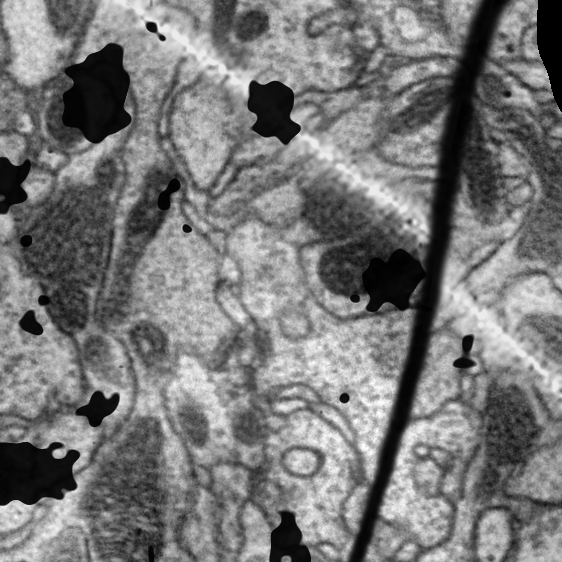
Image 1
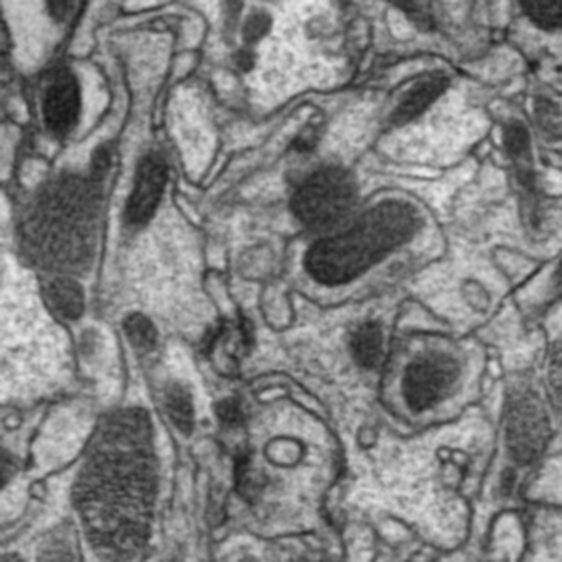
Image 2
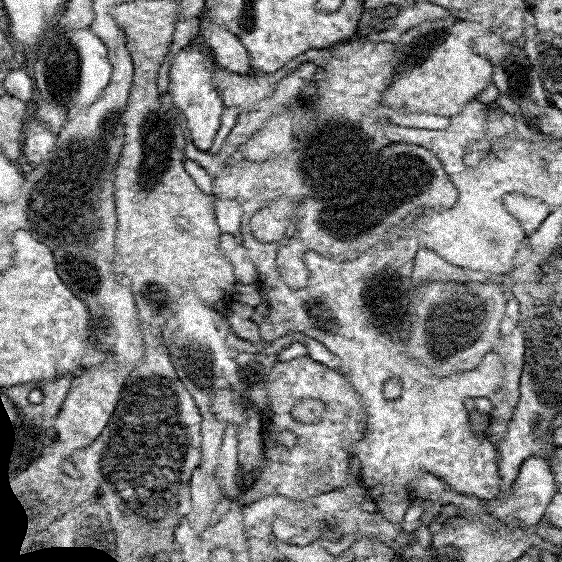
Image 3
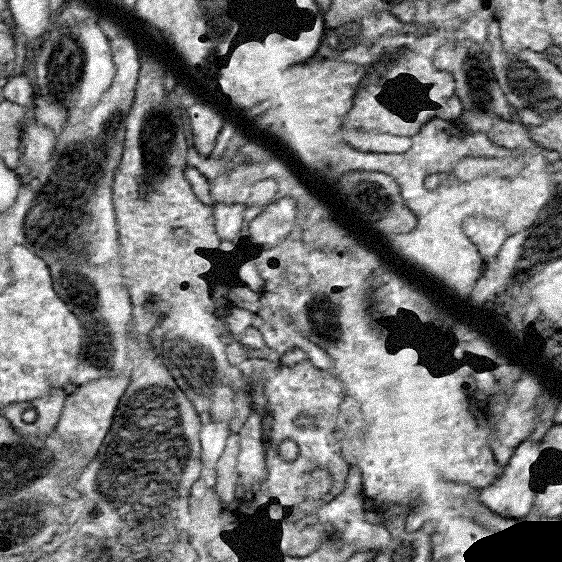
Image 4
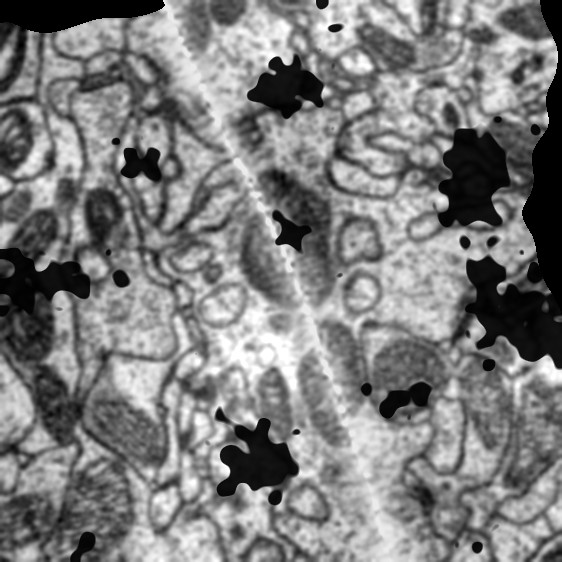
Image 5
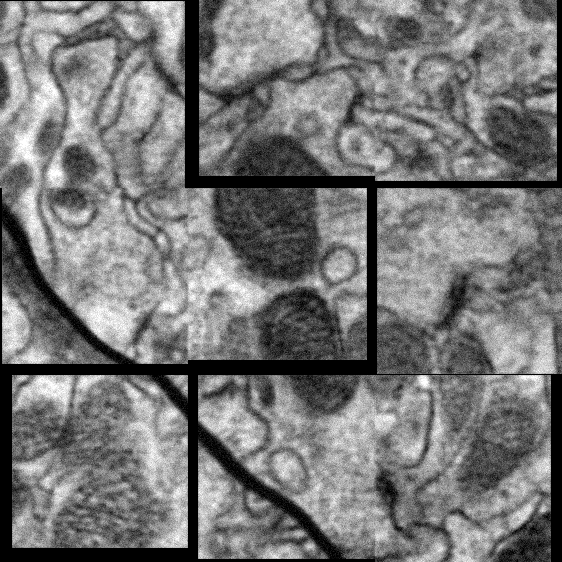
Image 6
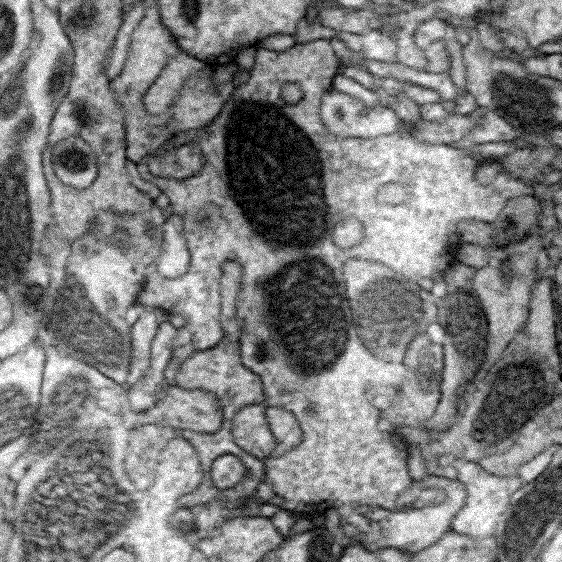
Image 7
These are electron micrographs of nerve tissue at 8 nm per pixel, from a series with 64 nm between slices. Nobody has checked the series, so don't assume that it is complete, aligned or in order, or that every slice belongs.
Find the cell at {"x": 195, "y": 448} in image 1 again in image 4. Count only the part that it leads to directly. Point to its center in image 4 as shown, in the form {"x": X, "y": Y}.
{"x": 190, "y": 339}

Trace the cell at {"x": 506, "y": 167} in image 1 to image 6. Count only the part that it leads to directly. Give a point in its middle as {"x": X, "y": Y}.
{"x": 462, "y": 167}

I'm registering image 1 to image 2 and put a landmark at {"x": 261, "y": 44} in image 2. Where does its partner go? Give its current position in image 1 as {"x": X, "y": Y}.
{"x": 257, "y": 42}

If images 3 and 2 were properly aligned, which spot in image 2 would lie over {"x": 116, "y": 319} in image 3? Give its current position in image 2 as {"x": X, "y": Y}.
{"x": 97, "y": 347}

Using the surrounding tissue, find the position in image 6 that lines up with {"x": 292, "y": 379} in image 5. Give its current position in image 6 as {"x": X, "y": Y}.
{"x": 257, "y": 328}

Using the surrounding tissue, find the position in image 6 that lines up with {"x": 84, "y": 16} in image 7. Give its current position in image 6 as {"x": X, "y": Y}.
{"x": 78, "y": 65}

